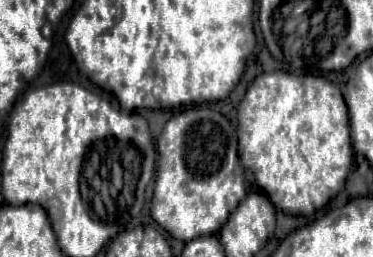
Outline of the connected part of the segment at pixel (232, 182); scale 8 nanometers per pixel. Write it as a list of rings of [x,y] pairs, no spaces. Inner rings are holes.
[[[207,107],[187,109],[165,123],[157,139],[157,153],[157,179],[151,201],[153,221],[181,241],[219,233],[225,217],[247,195],[237,155],[237,133],[231,123]]]

